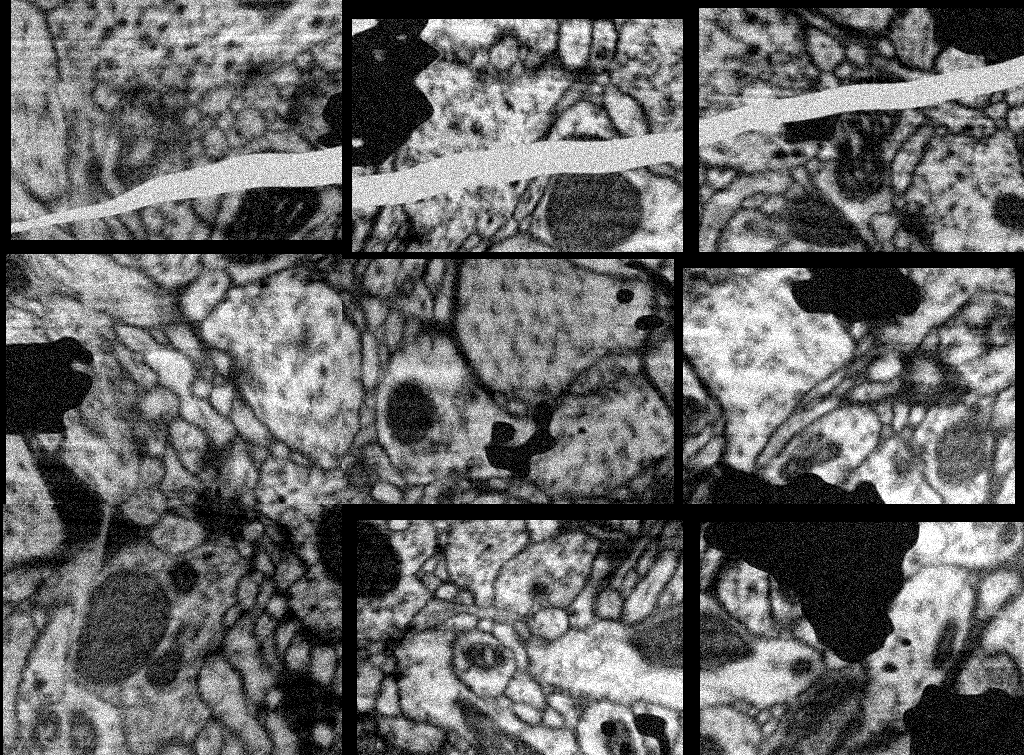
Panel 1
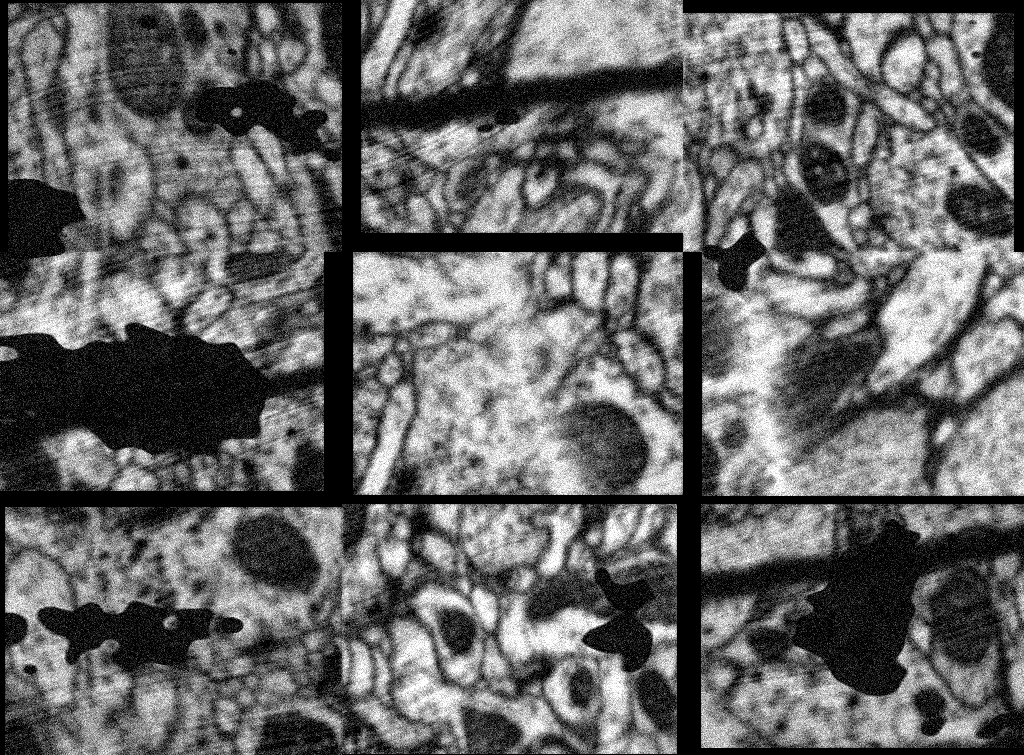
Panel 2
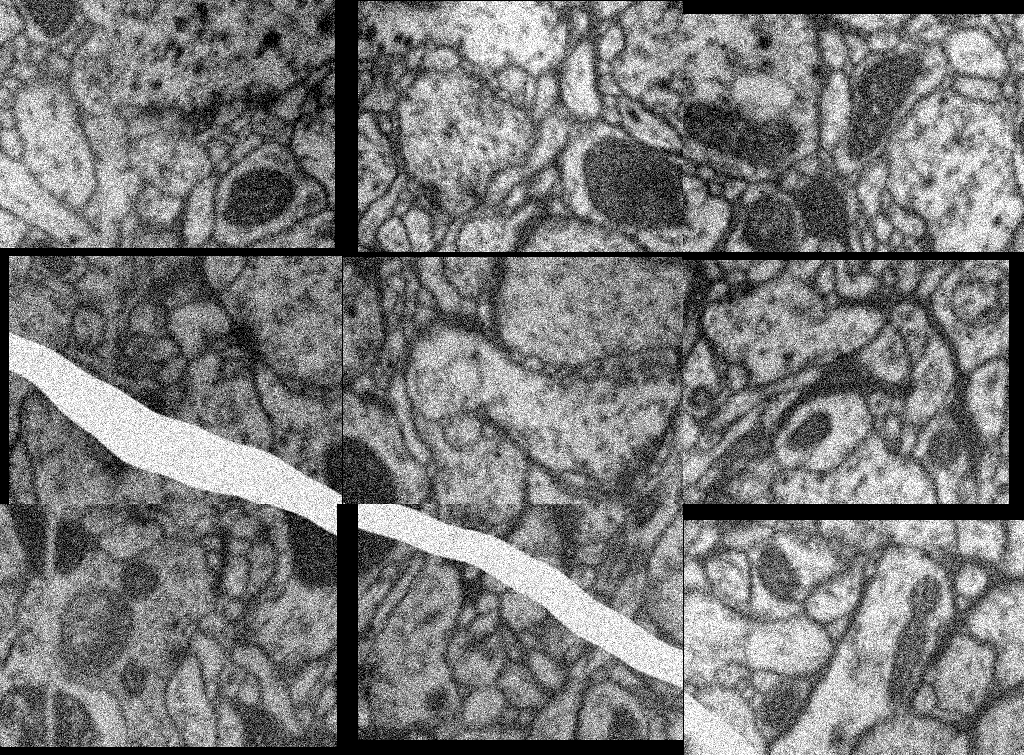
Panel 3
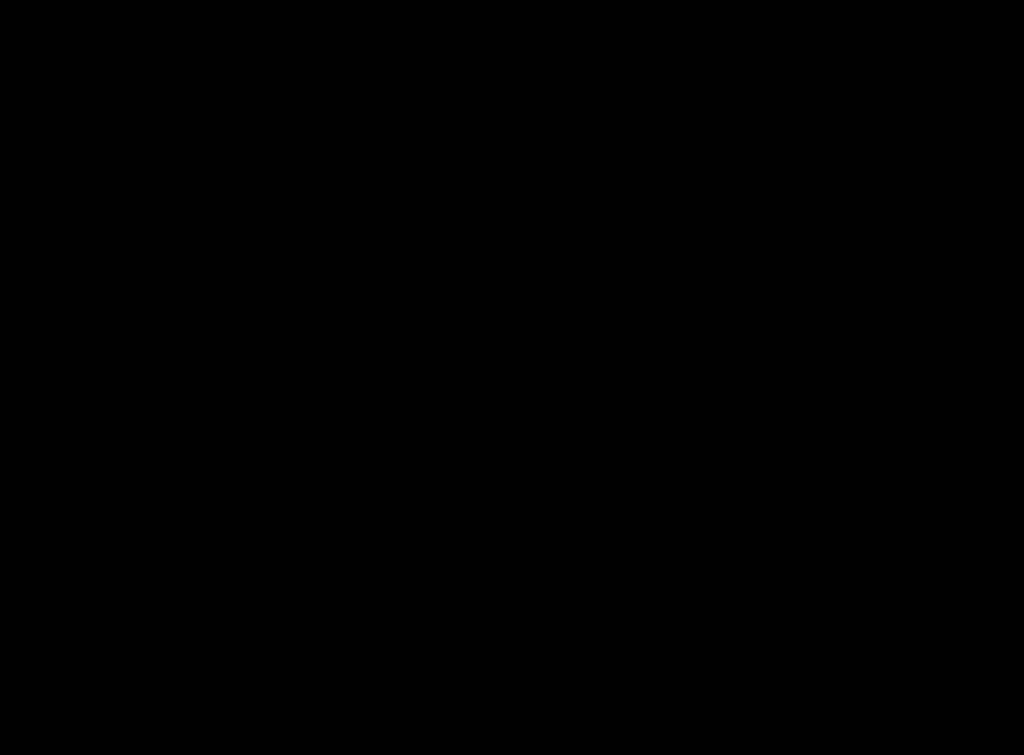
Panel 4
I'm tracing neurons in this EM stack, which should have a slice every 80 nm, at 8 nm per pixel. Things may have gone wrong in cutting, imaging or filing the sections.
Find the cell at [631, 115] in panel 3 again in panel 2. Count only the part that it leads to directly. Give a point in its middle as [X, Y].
[643, 360]

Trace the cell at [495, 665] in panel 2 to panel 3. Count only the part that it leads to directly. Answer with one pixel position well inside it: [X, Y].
[517, 682]

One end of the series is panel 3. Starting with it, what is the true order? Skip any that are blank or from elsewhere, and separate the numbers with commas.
3, 1, 2

